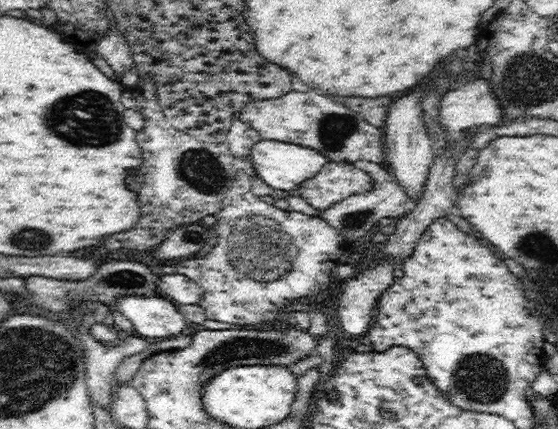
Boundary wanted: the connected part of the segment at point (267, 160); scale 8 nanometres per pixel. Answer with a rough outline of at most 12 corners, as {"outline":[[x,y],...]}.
{"outline":[[260,139],[250,150],[258,176],[297,193],[329,161],[296,143]]}

